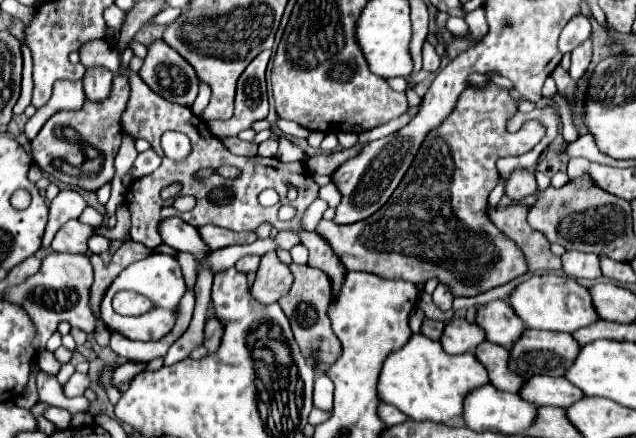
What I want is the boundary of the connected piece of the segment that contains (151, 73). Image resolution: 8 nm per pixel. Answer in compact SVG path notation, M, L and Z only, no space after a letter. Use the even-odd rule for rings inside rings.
M152 41L140 67L142 81L170 103L192 107L198 95L198 77L194 67L164 41Z

